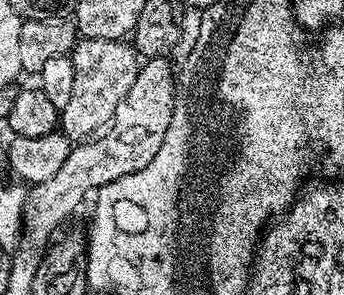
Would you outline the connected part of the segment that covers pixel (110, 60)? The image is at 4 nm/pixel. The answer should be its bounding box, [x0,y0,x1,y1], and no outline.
[61,37,141,143]

